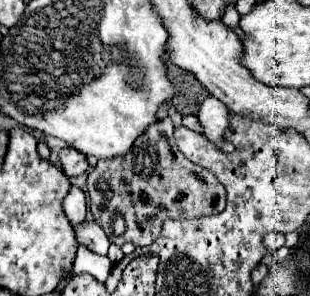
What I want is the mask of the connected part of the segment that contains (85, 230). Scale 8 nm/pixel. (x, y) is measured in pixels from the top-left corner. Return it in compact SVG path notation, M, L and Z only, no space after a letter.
M84 222L82 226L78 226L76 228L76 240L78 240L78 244L88 246L96 254L108 254L110 240L96 222Z

